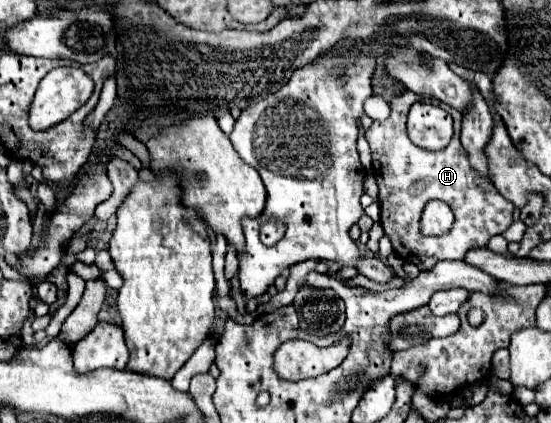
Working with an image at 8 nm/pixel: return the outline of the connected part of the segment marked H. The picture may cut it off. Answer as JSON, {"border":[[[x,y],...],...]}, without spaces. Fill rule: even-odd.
{"border":[[[404,91],[390,101],[390,117],[384,121],[374,121],[366,131],[366,139],[372,149],[372,169],[380,189],[380,223],[384,233],[392,241],[392,249],[404,261],[414,263],[420,271],[432,269],[438,261],[456,261],[474,249],[486,245],[494,235],[500,235],[512,223],[514,205],[504,199],[498,189],[484,177],[480,177],[470,165],[466,151],[460,145],[460,123],[462,115],[456,109],[442,105],[454,117],[454,137],[450,145],[442,151],[422,151],[406,135],[406,115],[412,103],[416,103],[416,93]],[[430,199],[440,199],[448,203],[454,211],[454,227],[440,237],[424,237],[418,229],[418,219],[424,205]]]}

